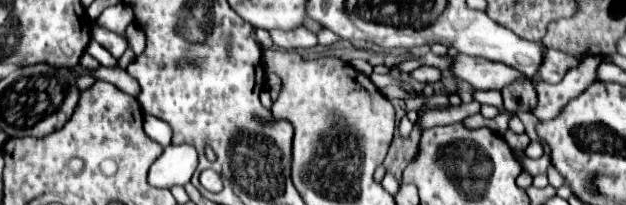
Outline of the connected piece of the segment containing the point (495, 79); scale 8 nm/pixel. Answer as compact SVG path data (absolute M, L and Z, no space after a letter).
M462 53L452 57L450 71L456 77L468 81L476 89L502 89L516 77L522 77L516 69L504 63L494 63L482 57L472 57L472 55L462 55Z

